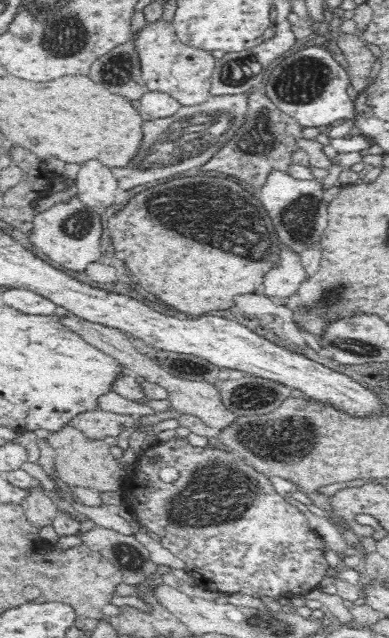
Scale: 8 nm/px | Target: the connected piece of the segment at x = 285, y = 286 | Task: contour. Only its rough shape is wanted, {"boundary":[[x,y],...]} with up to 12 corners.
{"boundary":[[288,247],[265,275],[265,293],[282,303],[306,273]]}

